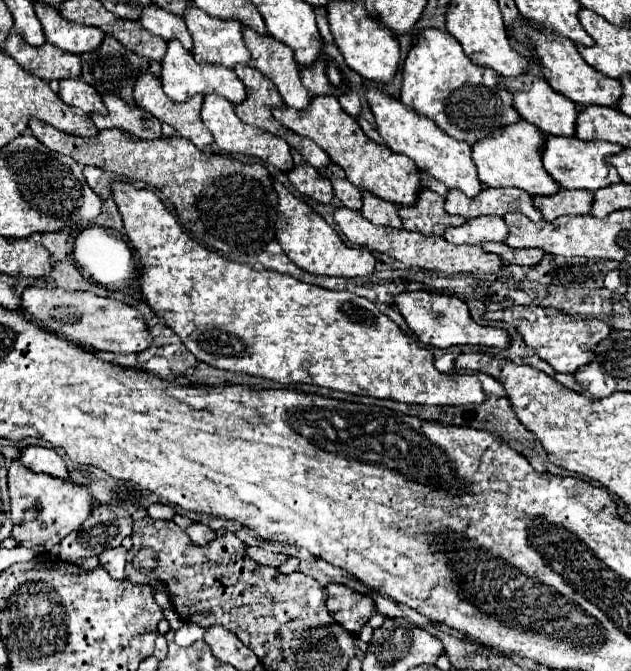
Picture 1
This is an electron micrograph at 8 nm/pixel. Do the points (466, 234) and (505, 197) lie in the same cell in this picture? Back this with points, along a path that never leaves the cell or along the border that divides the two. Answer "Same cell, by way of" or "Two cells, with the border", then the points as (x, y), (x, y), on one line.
Two cells, with the border (466, 220), (486, 216), (503, 217)

